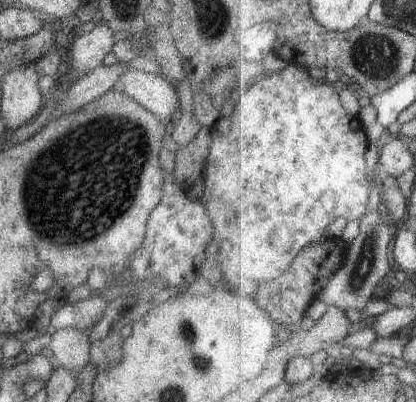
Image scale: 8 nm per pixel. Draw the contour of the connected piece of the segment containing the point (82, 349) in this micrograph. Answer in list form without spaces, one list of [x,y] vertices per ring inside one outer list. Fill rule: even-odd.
[[[76,328],[50,330],[49,347],[53,353],[54,364],[75,373],[75,377],[89,363],[87,333]]]

